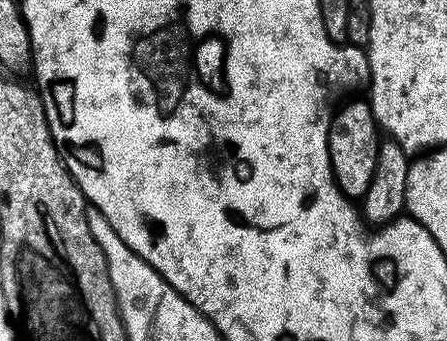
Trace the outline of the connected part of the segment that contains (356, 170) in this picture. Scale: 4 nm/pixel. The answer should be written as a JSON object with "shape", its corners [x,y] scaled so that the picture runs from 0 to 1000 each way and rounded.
{"shape":[[[821,296],[763,308],[749,326],[743,372],[734,390],[734,443],[743,472],[743,501],[756,551],[781,587],[810,587],[837,528],[841,484],[850,457],[855,384],[841,358],[830,308]]]}

